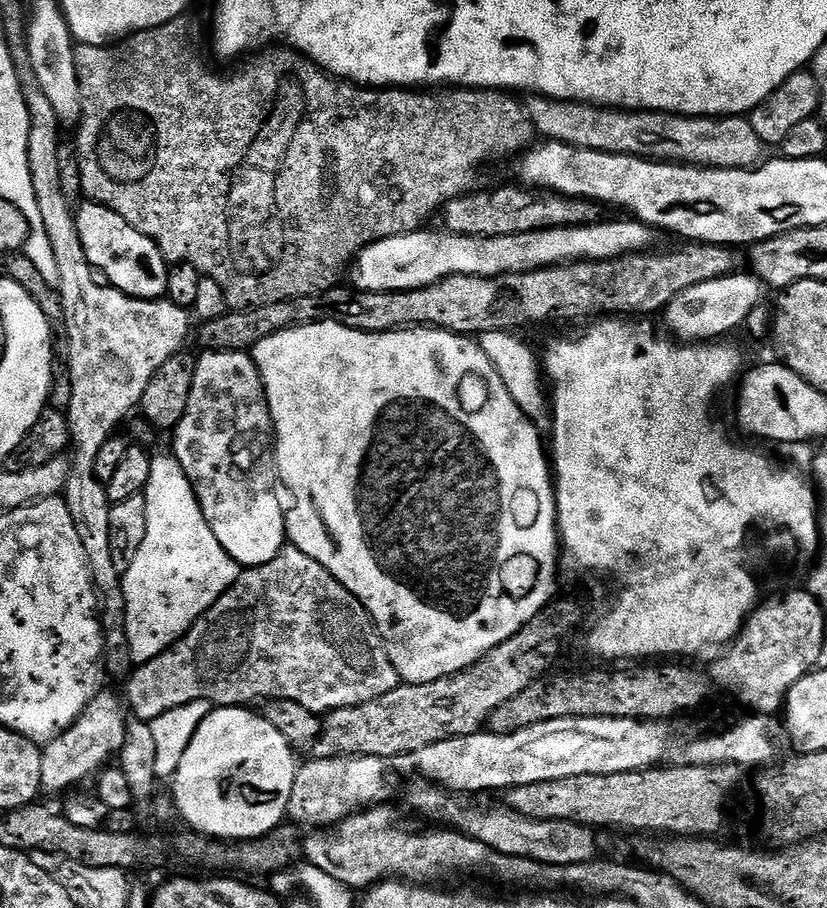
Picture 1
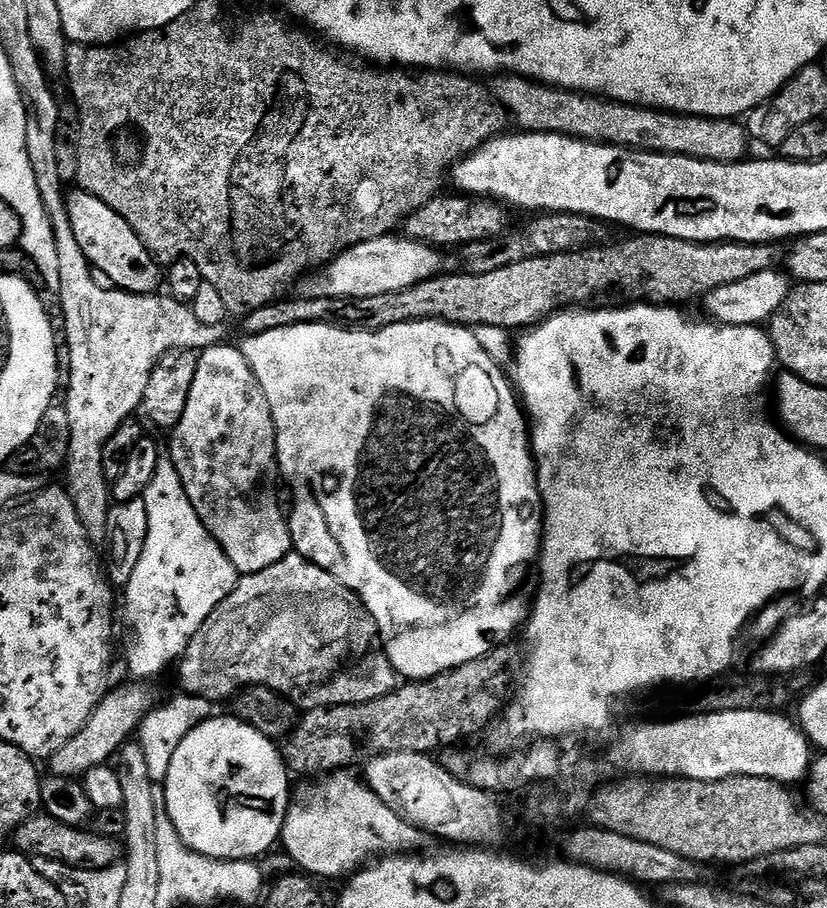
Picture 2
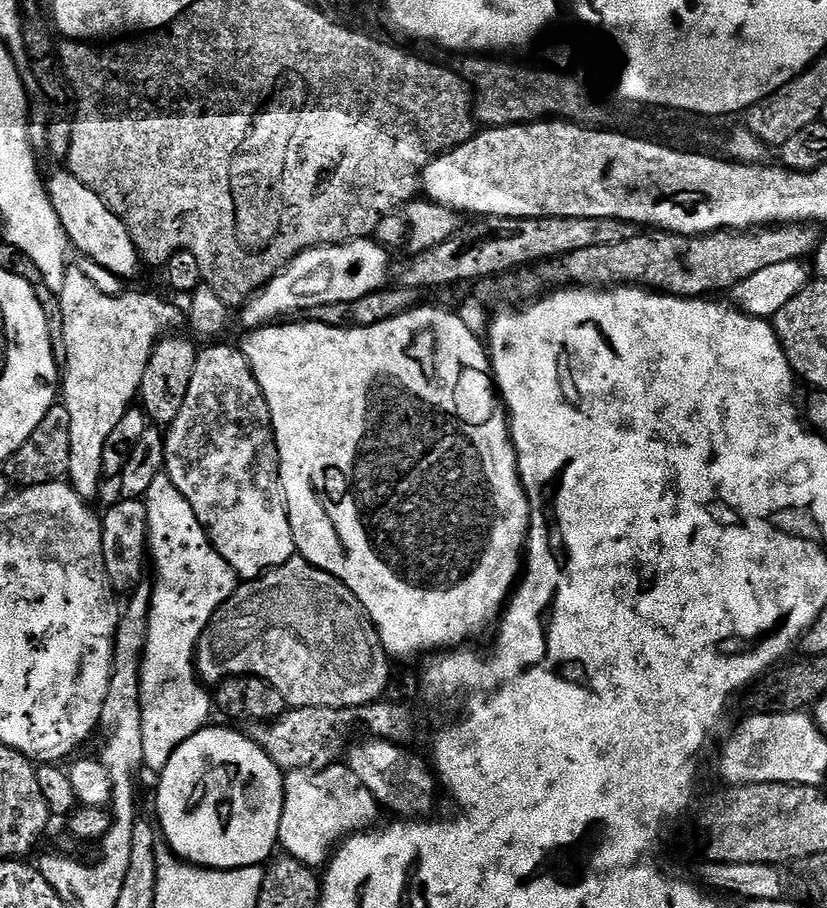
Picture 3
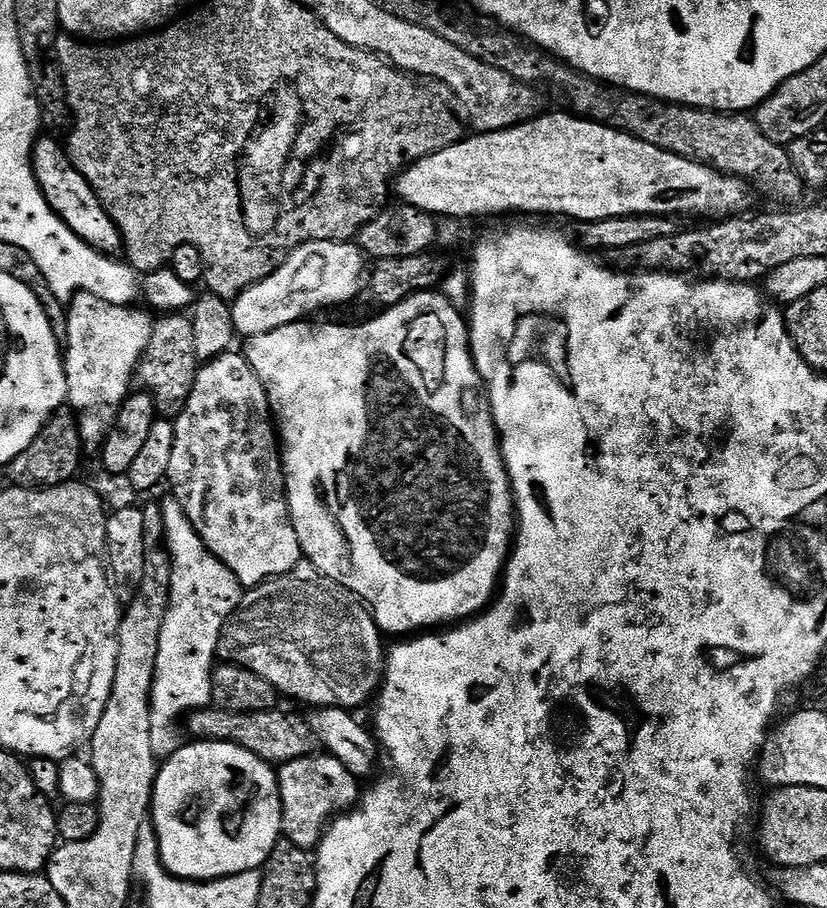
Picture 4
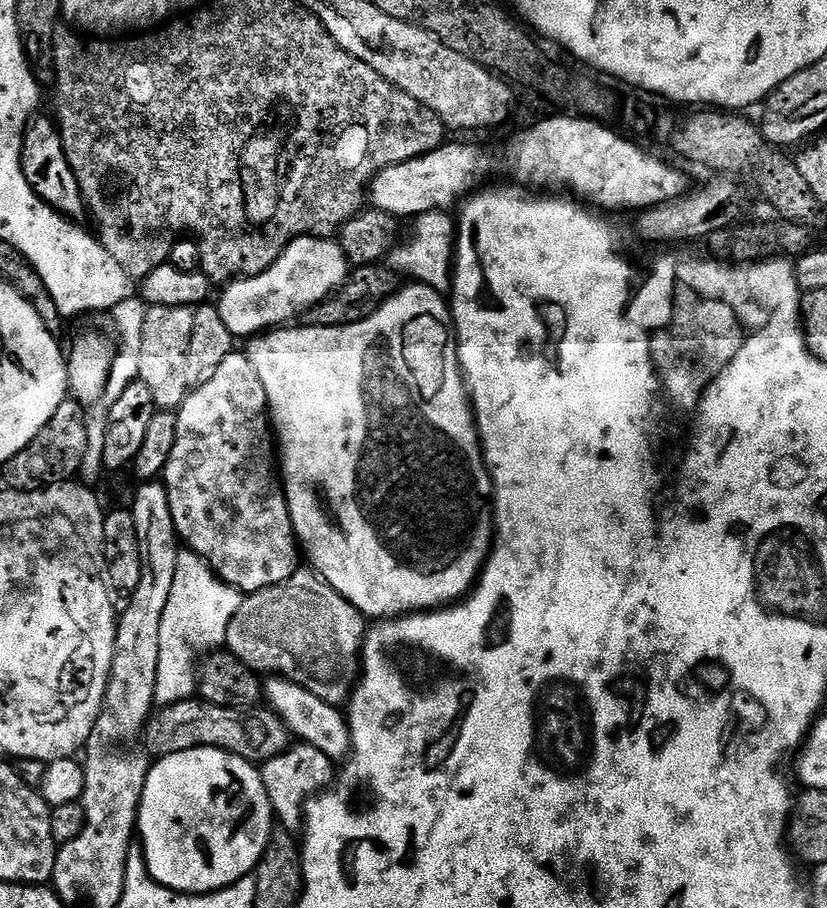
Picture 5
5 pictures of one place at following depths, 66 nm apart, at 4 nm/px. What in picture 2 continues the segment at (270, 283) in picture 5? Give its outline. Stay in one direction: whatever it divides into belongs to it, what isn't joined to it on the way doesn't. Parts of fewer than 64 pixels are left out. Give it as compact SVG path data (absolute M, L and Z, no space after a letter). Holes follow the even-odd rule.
M396 234L379 236L361 244L355 244L340 253L335 260L299 281L299 295L307 298L342 298L343 300L361 300L374 294L390 294L406 290L418 282L428 280L441 271L440 256L433 245L420 244L417 240L401 238Z

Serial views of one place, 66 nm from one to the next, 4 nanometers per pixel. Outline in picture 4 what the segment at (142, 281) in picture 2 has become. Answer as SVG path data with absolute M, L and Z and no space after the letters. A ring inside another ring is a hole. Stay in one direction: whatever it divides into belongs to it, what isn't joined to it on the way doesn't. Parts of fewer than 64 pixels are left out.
M44 135L37 139L32 145L32 173L52 212L58 214L58 218L62 218L62 222L66 222L66 226L70 226L70 230L74 230L82 242L105 254L121 251L118 226L94 194L90 182L86 182L86 178L82 178L80 171L73 166L68 149L61 141L59 144L54 137Z

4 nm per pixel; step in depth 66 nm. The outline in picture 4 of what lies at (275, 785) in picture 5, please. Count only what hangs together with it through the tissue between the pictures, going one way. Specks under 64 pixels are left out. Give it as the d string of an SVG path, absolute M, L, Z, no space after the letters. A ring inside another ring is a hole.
M327 754L303 756L279 765L280 801L282 802L282 818L284 819L283 835L294 846L312 850L319 845L330 821L355 808L362 795L358 778L338 758Z

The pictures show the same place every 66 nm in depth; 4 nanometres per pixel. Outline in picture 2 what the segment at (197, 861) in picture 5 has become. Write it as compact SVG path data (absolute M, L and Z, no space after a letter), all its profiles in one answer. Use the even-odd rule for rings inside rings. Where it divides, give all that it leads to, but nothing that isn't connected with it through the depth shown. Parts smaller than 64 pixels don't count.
M216 714L182 738L182 746L174 750L174 762L170 762L163 784L170 820L188 848L212 859L255 861L275 844L277 847L281 839L290 803L288 779L288 765L273 737L262 734L253 724L236 719L235 715Z

